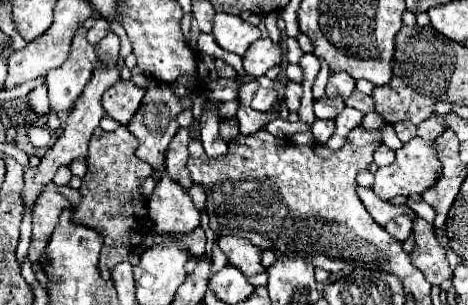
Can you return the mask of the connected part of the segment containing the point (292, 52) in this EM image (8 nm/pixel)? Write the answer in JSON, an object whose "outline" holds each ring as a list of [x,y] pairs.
{"outline":[[[287,37],[287,39],[285,39],[285,55],[287,55],[287,59],[289,59],[291,63],[299,63],[299,59],[301,59],[303,51],[299,49],[299,43],[297,43],[297,39],[293,39],[293,37]]]}

